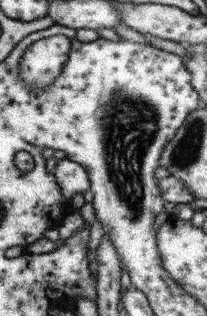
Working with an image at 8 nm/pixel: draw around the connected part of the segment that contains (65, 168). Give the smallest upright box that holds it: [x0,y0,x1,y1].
[55,157,92,198]

